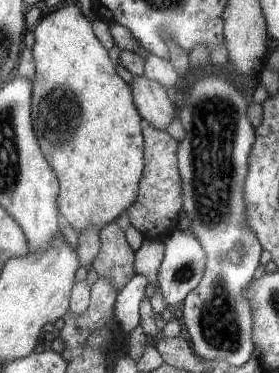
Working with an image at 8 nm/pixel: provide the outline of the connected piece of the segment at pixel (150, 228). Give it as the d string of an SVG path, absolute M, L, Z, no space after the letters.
M147 120L143 121L146 148L146 166L140 183L140 196L127 214L131 224L144 239L164 241L180 225L180 215L184 211L184 187L180 170L179 145L169 133L157 129Z

